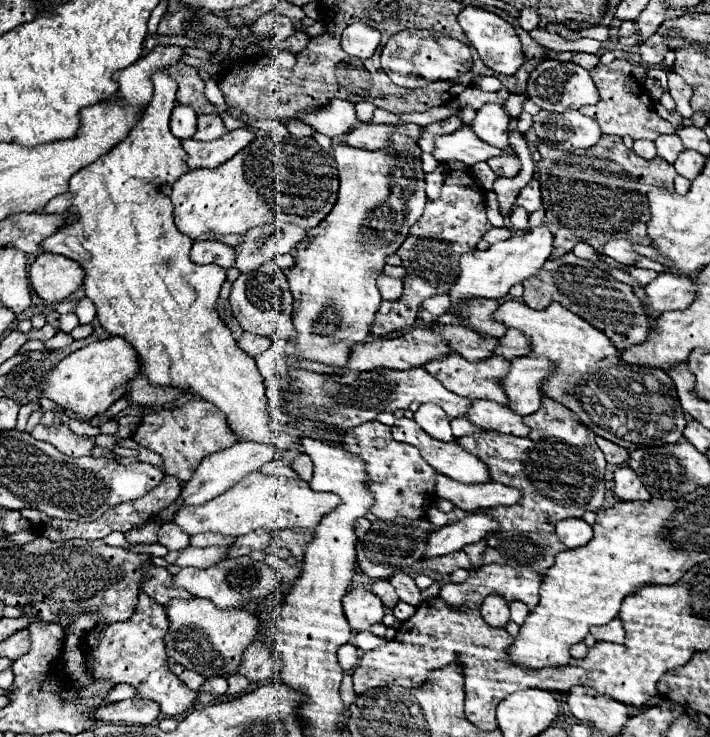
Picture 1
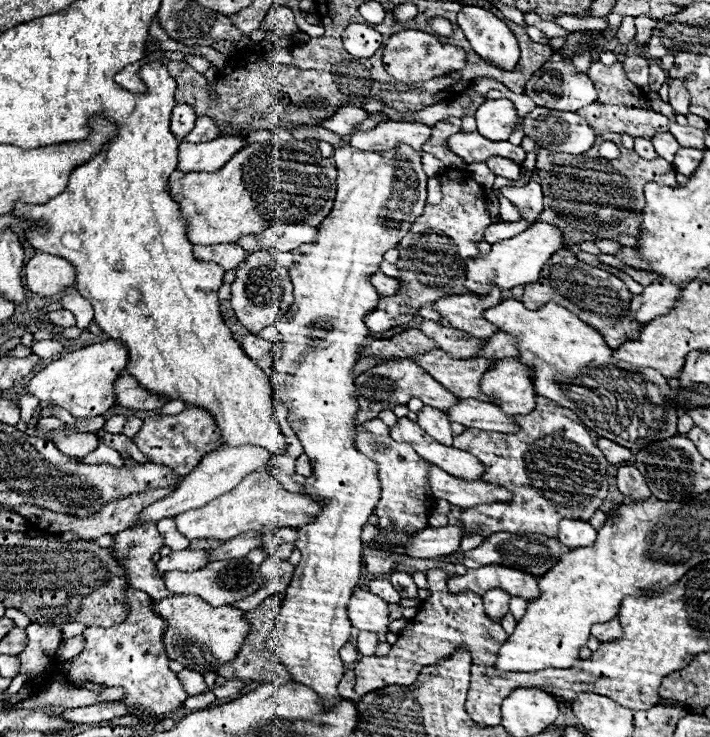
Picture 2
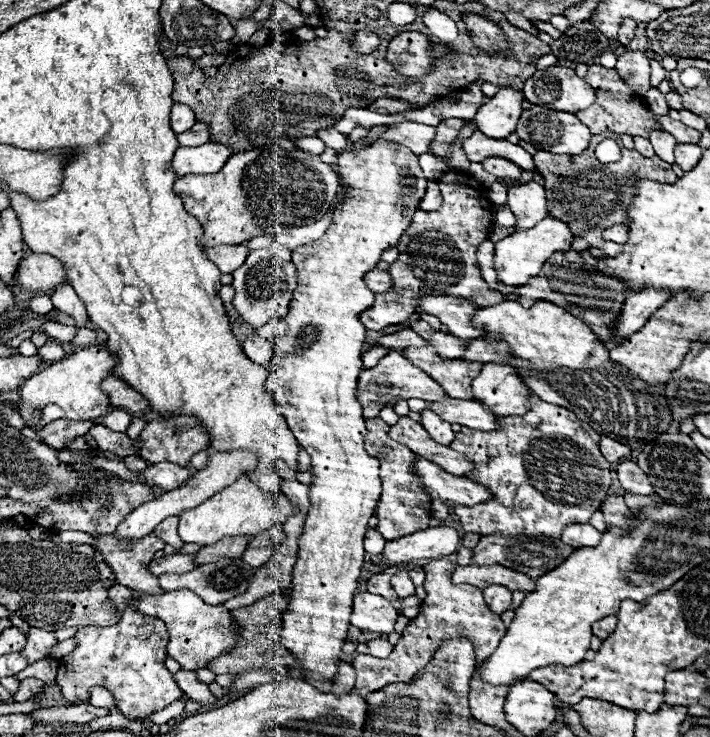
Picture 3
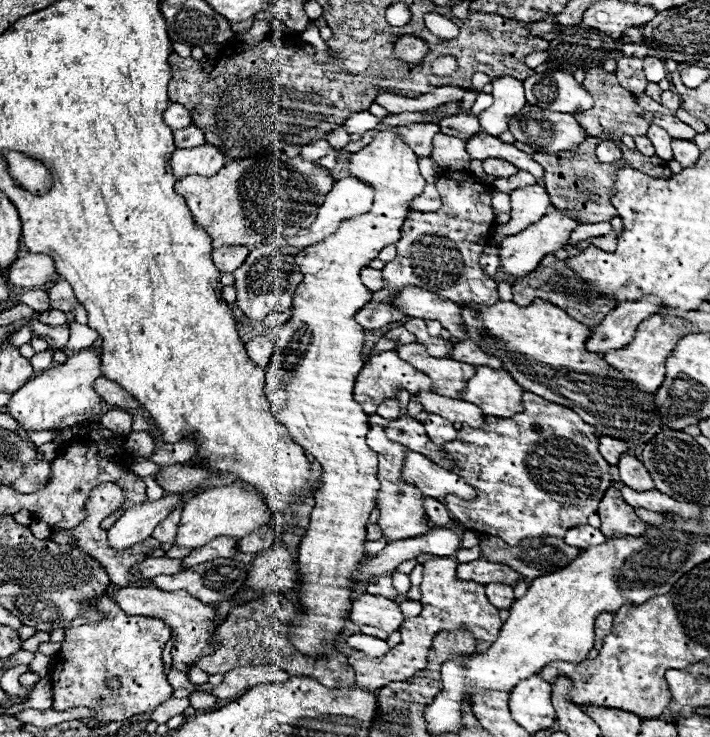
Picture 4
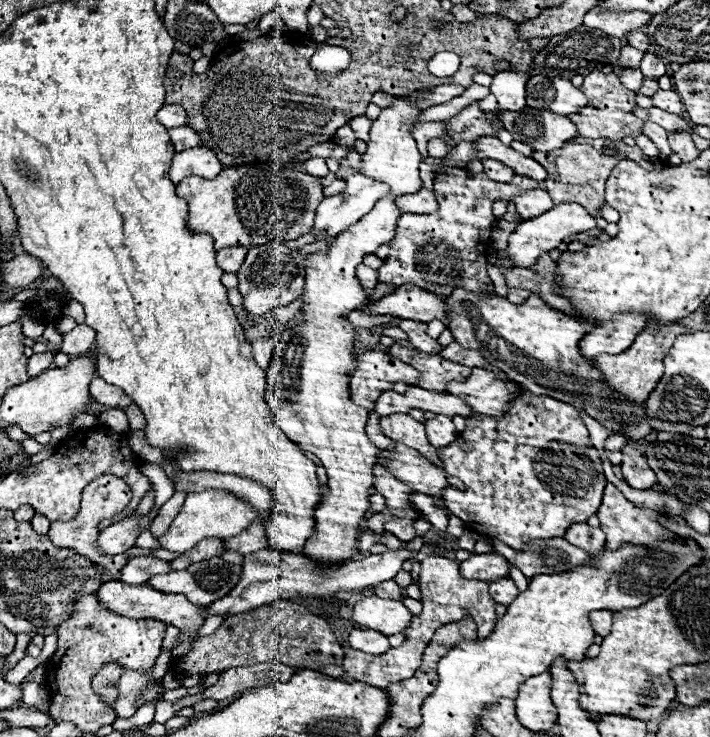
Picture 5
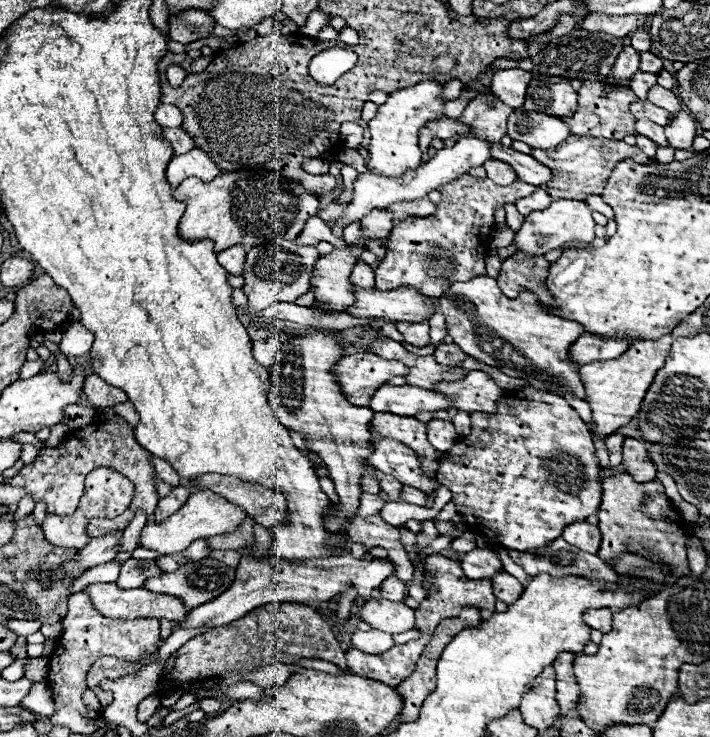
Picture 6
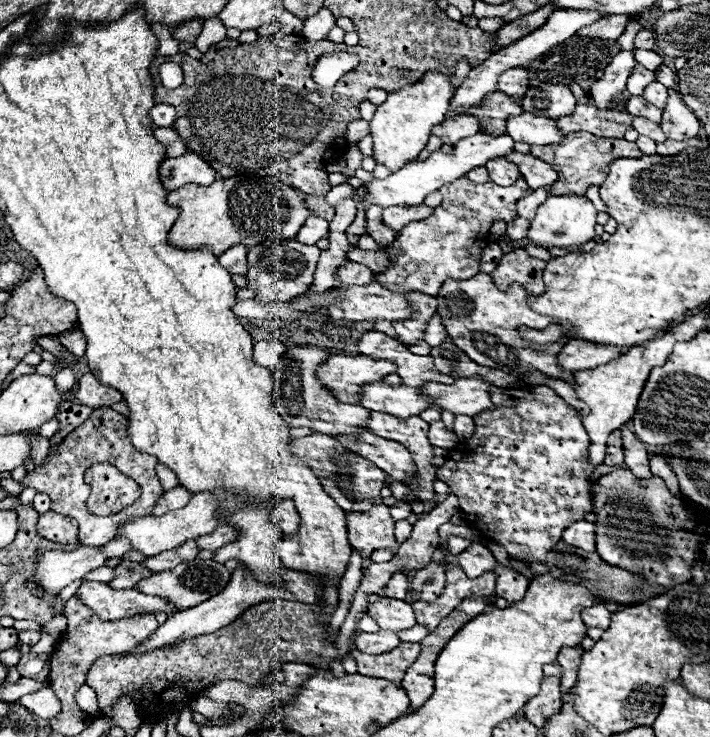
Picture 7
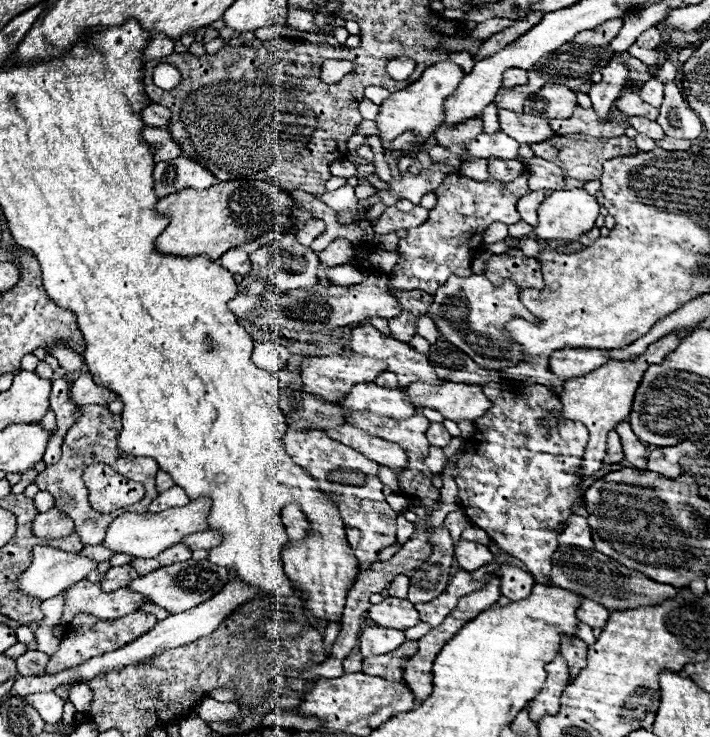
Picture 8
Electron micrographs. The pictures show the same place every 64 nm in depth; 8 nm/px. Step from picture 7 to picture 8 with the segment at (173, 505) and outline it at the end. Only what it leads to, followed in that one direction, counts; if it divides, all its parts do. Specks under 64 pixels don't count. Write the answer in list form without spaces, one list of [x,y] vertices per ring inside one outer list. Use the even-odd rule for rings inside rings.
[[[172,486],[170,490],[160,492],[158,498],[152,500],[150,512],[162,512],[162,510],[166,510],[166,508],[184,506],[184,504],[188,504],[188,502],[190,502],[190,498],[186,496],[186,492],[184,492],[182,488],[178,488],[178,486]]]

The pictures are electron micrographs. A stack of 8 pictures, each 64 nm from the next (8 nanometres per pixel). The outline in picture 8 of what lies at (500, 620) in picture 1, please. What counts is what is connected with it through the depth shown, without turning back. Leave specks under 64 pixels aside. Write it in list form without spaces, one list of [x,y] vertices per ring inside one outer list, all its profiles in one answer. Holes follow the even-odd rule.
[[[494,561],[491,564],[485,565],[472,573],[474,579],[478,580],[486,573],[500,574],[502,584],[500,590],[504,596],[508,596],[510,600],[522,600],[530,594],[532,586],[534,586],[534,578],[532,574],[528,574],[526,570],[518,568],[518,566],[508,566],[508,564],[498,564]]]

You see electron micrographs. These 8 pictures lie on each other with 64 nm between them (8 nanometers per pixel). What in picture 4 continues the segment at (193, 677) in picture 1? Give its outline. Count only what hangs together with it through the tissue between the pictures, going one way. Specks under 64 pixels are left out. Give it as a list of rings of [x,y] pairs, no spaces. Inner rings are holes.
[[[168,670],[168,682],[170,682],[170,686],[172,686],[174,690],[178,690],[178,688],[188,688],[188,690],[196,690],[196,686],[192,686],[192,684],[188,682],[188,678],[186,678],[186,674],[184,674],[184,672]],[[194,692],[190,696],[190,702],[192,702],[192,706],[196,710],[208,710],[208,708],[212,708],[216,704],[216,698],[212,694],[208,694],[208,692]]]

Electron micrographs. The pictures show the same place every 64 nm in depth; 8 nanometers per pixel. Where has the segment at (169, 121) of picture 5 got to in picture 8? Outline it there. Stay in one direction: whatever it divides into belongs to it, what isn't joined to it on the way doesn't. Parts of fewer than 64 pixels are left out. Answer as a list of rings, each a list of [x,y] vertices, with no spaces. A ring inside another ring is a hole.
[[[150,104],[150,106],[142,108],[140,114],[142,114],[142,122],[152,128],[164,128],[170,120],[170,110],[160,104]]]

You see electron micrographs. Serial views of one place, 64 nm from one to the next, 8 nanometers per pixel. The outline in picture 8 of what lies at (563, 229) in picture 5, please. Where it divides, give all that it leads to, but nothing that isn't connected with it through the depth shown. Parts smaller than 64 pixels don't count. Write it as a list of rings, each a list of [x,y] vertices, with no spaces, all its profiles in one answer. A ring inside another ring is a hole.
[[[584,188],[556,190],[538,208],[538,226],[534,226],[534,232],[542,240],[578,240],[586,230],[594,226],[598,214],[600,204]]]

